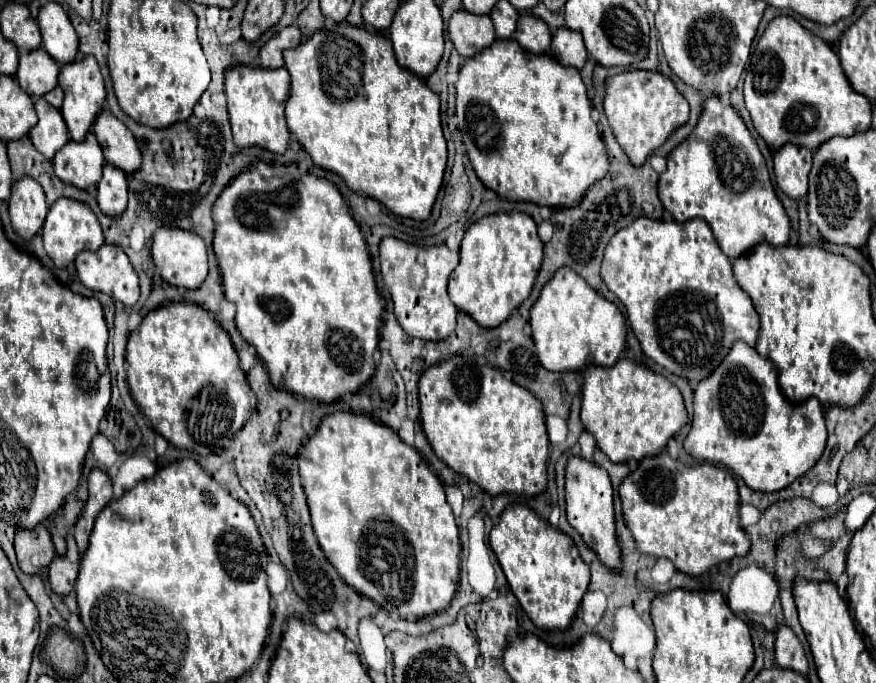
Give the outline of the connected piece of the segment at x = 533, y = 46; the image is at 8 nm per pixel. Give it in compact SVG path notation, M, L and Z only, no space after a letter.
M520 14L518 32L514 34L514 38L528 52L546 54L550 50L550 42L552 42L552 30L546 26L544 20L530 16L530 14Z

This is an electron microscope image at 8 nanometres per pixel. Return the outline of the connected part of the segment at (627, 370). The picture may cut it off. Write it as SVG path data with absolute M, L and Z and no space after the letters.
M620 358L612 368L588 366L584 370L582 418L584 428L594 434L598 448L612 462L656 456L688 422L680 390L664 376L626 358Z

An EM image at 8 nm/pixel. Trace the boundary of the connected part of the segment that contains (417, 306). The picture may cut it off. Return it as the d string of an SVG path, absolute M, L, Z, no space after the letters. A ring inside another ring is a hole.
M396 238L382 240L380 244L382 280L386 284L386 292L390 294L394 302L394 314L406 334L436 342L436 340L444 340L456 328L458 308L450 302L446 284L452 270L458 266L458 260L460 260L458 252L448 250L448 246L444 244L442 246L412 246ZM414 262L418 262L419 266L413 266ZM408 272L410 272L410 282L408 282Z

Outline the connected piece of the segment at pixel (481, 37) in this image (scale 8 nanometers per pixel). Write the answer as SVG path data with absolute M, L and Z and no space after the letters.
M460 10L450 18L448 36L454 42L458 54L464 58L474 56L496 40L490 16L474 16L466 10Z

